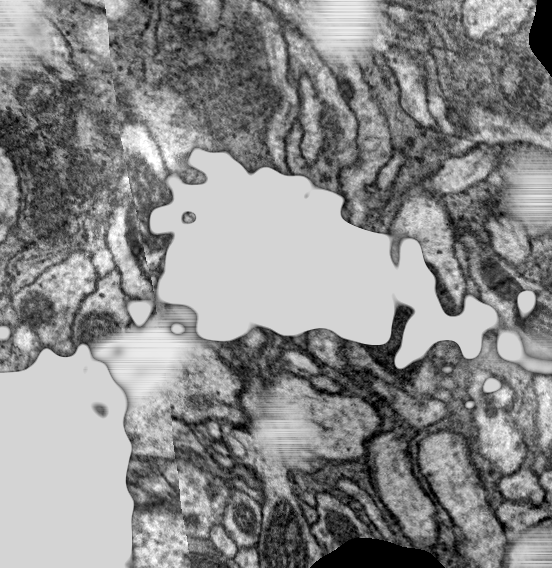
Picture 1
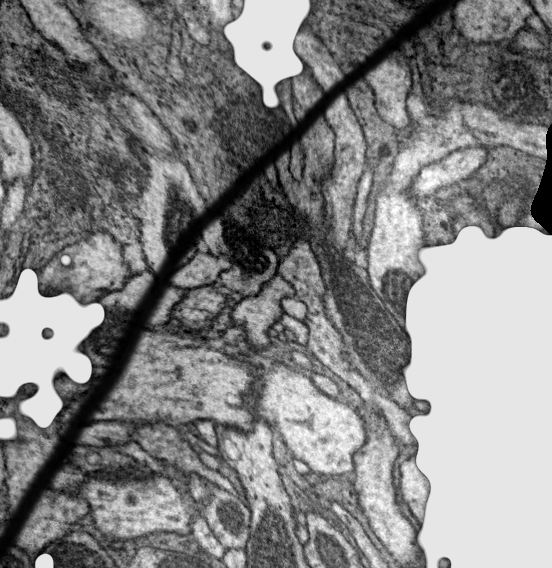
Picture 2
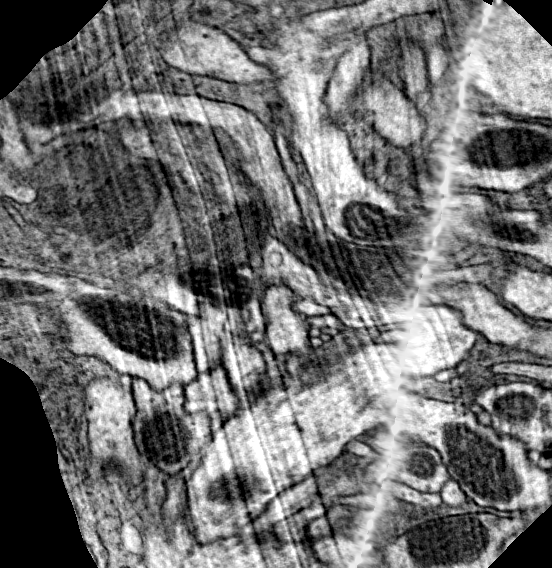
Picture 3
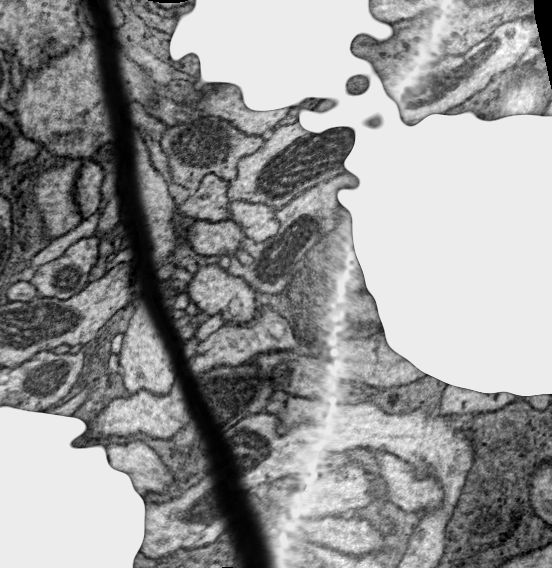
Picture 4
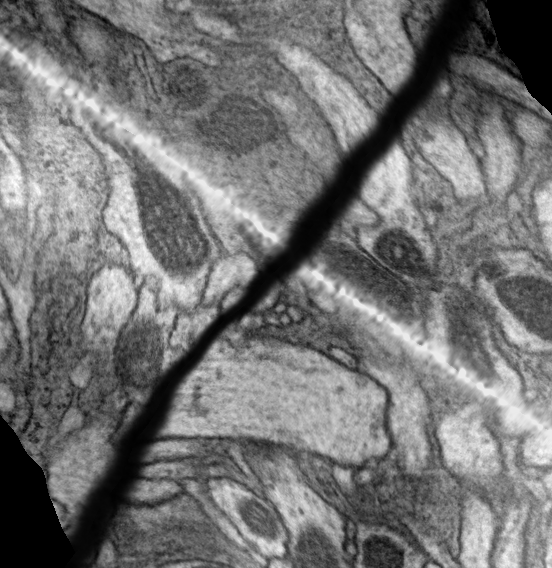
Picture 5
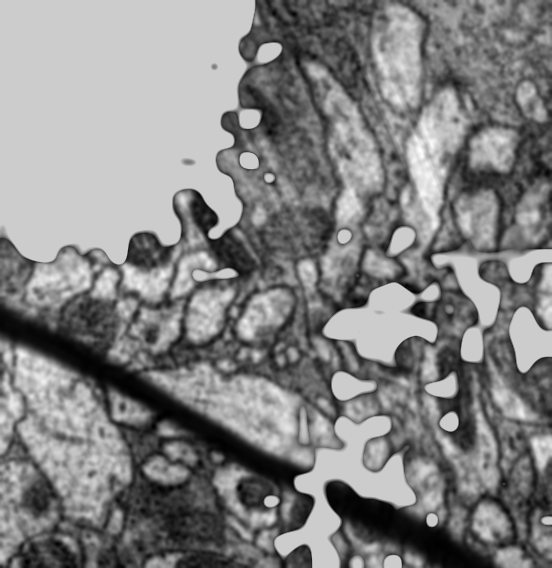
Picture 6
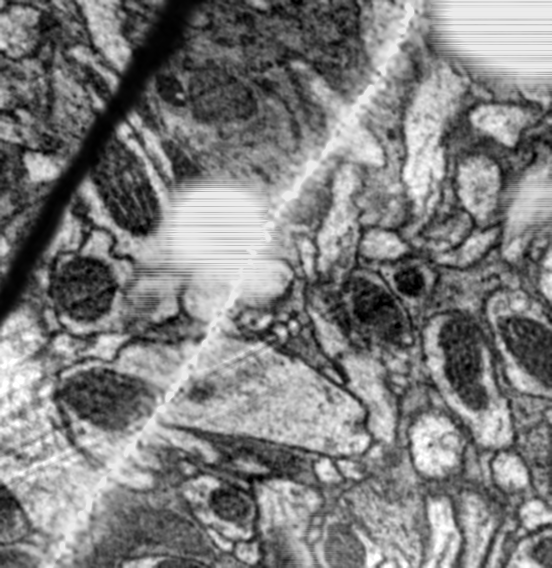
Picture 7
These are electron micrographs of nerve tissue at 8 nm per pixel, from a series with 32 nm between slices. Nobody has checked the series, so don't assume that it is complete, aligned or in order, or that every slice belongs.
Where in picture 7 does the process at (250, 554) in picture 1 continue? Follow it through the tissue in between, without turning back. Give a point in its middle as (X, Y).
(250, 554)

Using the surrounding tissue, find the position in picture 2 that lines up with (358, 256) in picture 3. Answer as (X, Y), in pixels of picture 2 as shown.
(374, 311)

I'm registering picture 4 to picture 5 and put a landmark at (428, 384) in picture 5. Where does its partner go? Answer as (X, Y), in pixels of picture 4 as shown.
(184, 437)

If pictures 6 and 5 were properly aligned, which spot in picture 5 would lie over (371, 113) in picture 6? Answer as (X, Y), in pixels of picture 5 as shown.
(368, 95)

